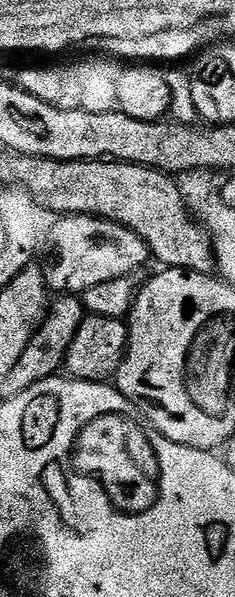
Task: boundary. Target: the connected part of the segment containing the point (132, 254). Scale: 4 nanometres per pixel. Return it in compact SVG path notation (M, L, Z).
M65 214L43 240L45 287L53 294L84 294L99 282L133 276L145 263L150 263L148 244L130 228L97 216Z

